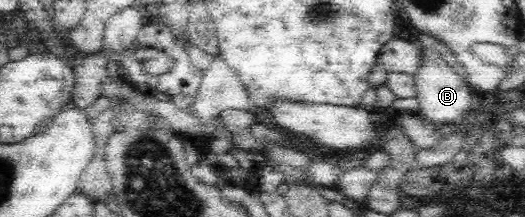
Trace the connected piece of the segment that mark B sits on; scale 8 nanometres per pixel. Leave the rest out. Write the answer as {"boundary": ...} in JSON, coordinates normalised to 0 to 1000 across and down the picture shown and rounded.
{"boundary":[[[802,217],[804,295],[800,323],[787,346],[792,396],[792,465],[798,498],[792,530],[821,571],[844,567],[850,590],[870,581],[893,521],[897,484],[897,410],[867,323],[851,295],[840,249]]]}

